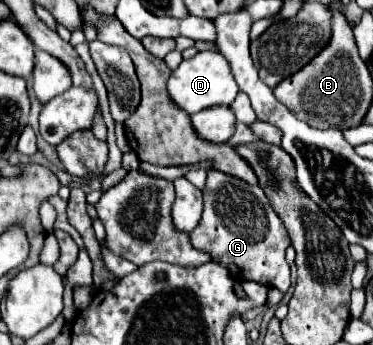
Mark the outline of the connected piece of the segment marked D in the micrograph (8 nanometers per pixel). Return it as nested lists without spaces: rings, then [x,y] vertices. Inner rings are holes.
[[[205,50],[197,52],[189,60],[183,60],[179,68],[171,72],[167,80],[167,92],[177,108],[181,108],[187,114],[195,114],[211,106],[231,104],[239,92],[239,86],[235,84],[235,78],[231,78],[231,68],[227,66],[227,60],[213,50]]]

